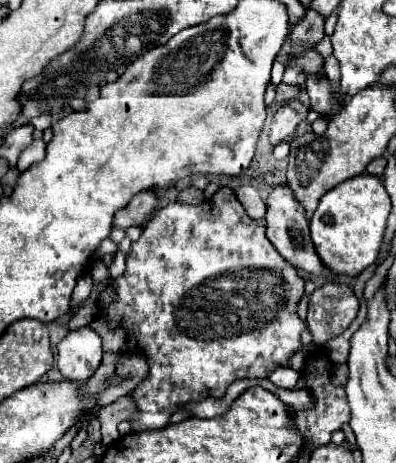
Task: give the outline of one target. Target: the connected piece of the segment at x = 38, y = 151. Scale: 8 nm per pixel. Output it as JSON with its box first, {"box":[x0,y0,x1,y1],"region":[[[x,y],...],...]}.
{"box":[17,139,45,171],"region":[[[35,139],[19,157],[19,163],[17,163],[17,169],[19,171],[25,171],[29,169],[33,163],[41,161],[45,157],[45,143],[41,139]]]}

